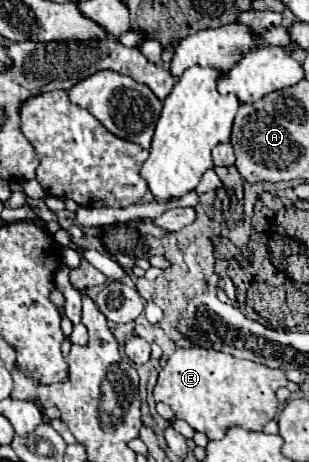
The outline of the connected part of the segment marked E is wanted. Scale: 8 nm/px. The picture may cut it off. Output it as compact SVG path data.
M176 348L166 366L158 374L158 382L154 388L154 400L164 402L172 408L174 416L188 422L196 432L204 432L208 440L220 440L228 426L242 426L246 430L262 430L266 422L270 422L278 412L278 400L274 392L280 386L286 386L288 378L282 370L270 370L262 364L250 360L238 360L230 354L202 350L202 348Z

